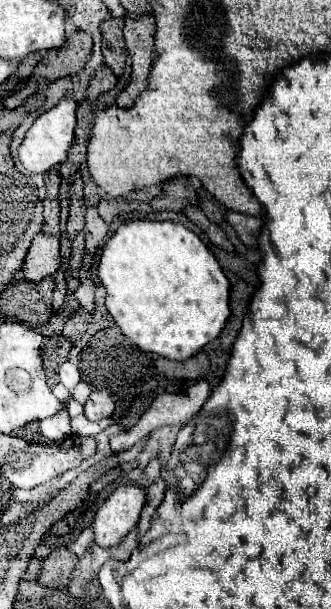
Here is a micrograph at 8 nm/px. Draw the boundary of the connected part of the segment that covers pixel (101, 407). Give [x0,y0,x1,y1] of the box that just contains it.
[84,390,116,420]

